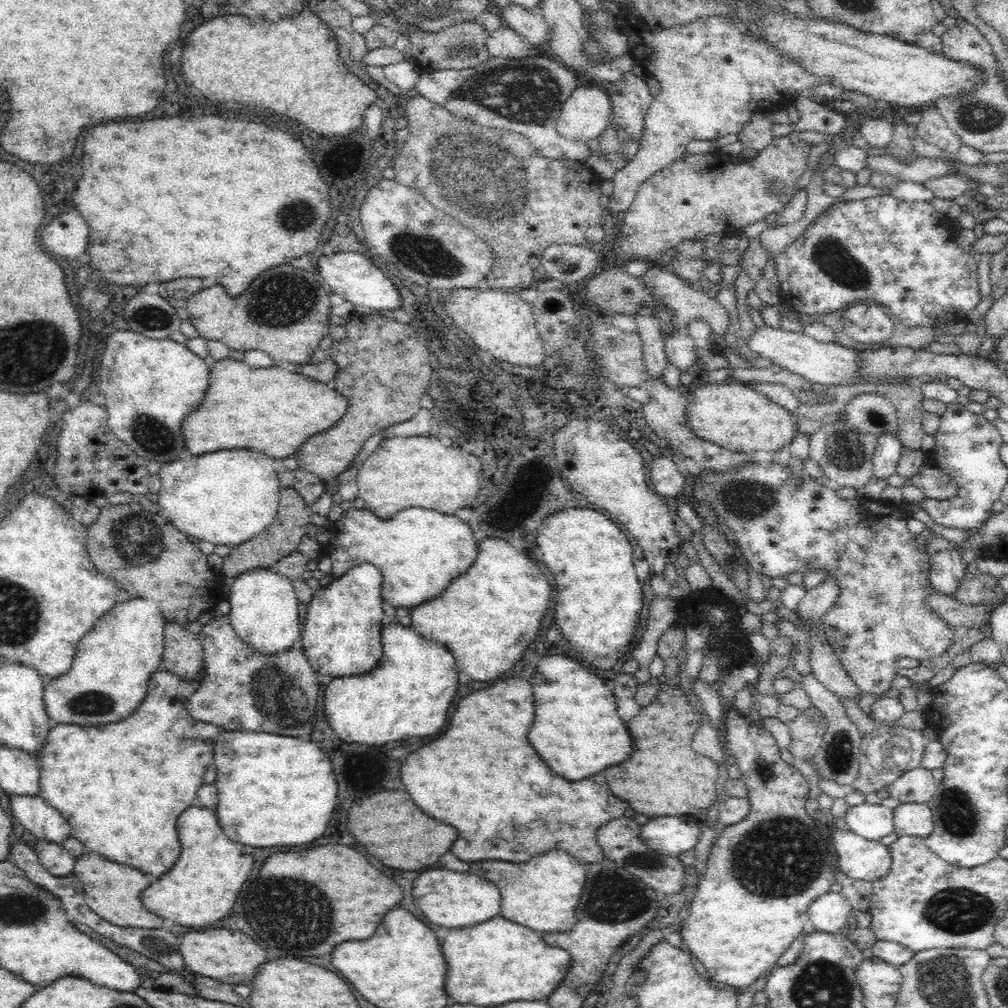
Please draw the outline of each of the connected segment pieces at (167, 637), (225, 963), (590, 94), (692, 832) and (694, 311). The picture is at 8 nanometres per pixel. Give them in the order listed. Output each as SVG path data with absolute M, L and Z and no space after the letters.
M166 622L161 664L164 670L182 680L198 680L202 668L205 668L199 636L175 622Z
M226 928L192 931L190 934L181 934L180 953L184 963L197 974L210 977L229 985L250 985L256 978L256 970L264 964L266 950L258 946L250 936L244 932L228 932Z
M578 86L561 106L557 131L566 139L586 142L597 139L608 124L612 105L604 86Z
M694 815L654 817L641 826L640 837L664 856L679 856L694 849L702 825Z
M653 263L642 278L644 278L644 283L648 286L648 289L653 292L655 300L657 300L659 304L663 304L665 308L671 310L673 333L682 331L687 320L693 316L706 319L713 328L714 333L718 334L721 338L723 338L726 330L730 328L732 318L728 310L726 310L720 302L717 302L715 298L708 298L701 289L690 287L684 280L681 280L670 272L668 267Z

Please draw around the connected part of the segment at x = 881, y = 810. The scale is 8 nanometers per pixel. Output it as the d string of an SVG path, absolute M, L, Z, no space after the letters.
M861 802L848 808L845 819L852 833L868 840L880 841L895 831L893 810L881 804Z

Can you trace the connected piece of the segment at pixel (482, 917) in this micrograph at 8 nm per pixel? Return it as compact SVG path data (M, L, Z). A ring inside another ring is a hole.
M428 870L414 882L414 902L430 922L446 928L464 928L500 915L501 893L492 882L471 872Z

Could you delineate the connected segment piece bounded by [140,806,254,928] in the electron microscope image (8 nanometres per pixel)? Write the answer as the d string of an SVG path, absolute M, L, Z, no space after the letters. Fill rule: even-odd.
M190 806L178 818L182 854L174 868L140 894L142 904L163 919L190 928L206 928L232 912L242 882L252 870L254 848L232 842L220 828L214 810Z

